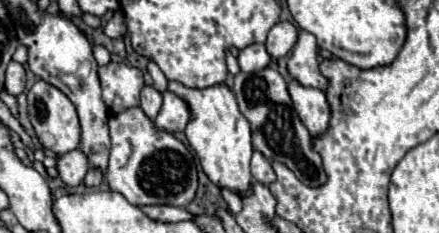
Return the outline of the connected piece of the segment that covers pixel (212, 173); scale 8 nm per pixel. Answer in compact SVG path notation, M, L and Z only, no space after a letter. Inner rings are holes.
M170 81L168 87L174 95L186 101L190 111L190 121L186 125L186 139L190 147L200 157L204 173L218 187L228 187L230 191L248 195L248 187L252 187L250 175L250 157L252 157L252 141L250 141L250 123L244 119L236 105L234 91L226 85L212 85L206 89L190 89L178 81Z

